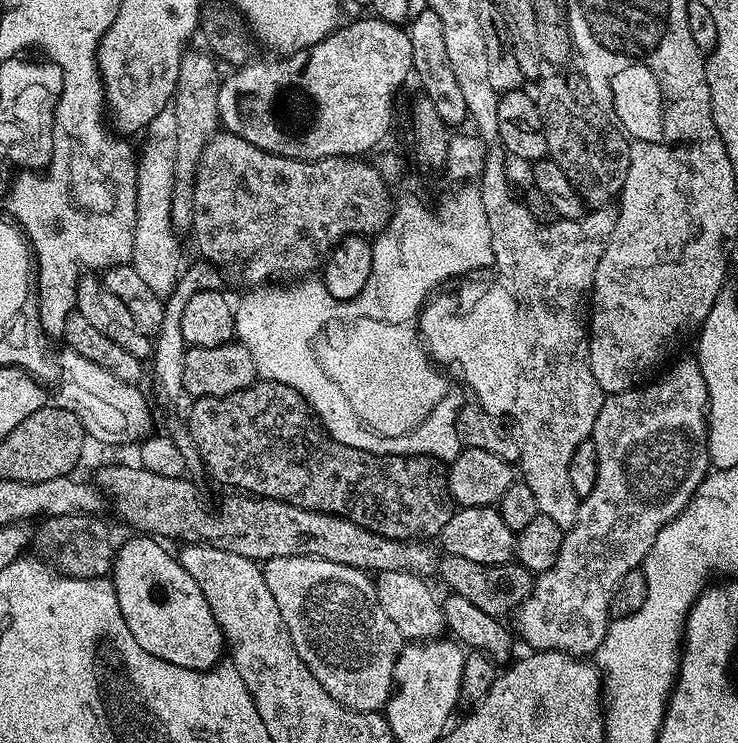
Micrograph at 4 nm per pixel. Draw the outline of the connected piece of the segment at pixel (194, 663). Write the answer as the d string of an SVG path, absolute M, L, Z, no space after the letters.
M136 534L133 540L128 540L124 545L119 545L112 561L110 579L116 597L118 606L122 610L122 618L126 618L126 626L130 626L130 634L146 650L162 658L171 664L177 664L183 668L198 668L207 670L215 668L221 663L223 654L226 652L226 641L224 632L218 626L198 582L186 574L186 570L175 555L172 556L163 548L159 539L153 538L148 534Z

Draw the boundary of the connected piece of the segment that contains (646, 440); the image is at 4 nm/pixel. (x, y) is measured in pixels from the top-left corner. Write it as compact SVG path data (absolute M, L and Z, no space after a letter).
M680 360L661 380L605 395L602 410L594 422L591 439L598 450L598 478L594 490L580 502L574 526L564 533L558 558L550 570L535 577L532 592L515 613L529 649L541 652L569 652L581 658L595 653L610 623L608 607L614 590L630 570L640 568L654 546L662 526L690 502L710 471L708 458L708 392L697 361Z

